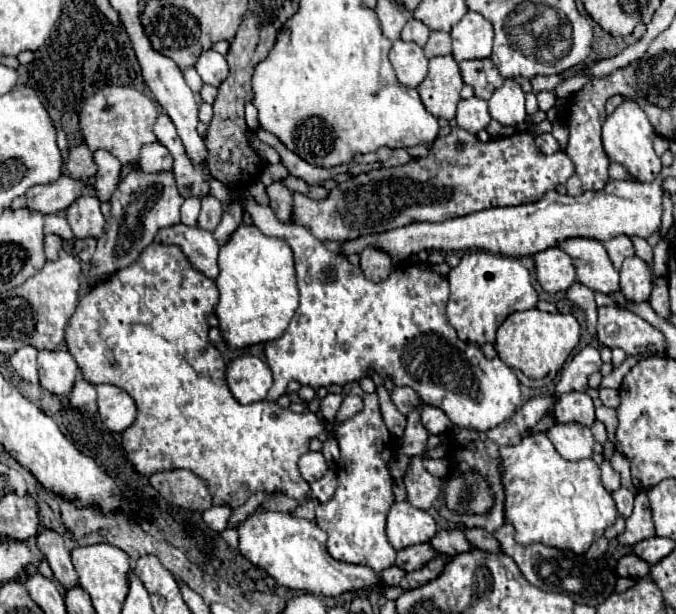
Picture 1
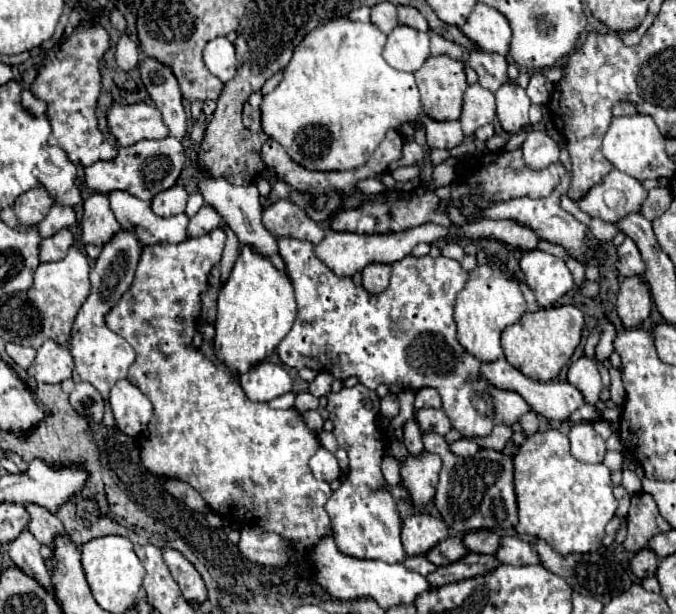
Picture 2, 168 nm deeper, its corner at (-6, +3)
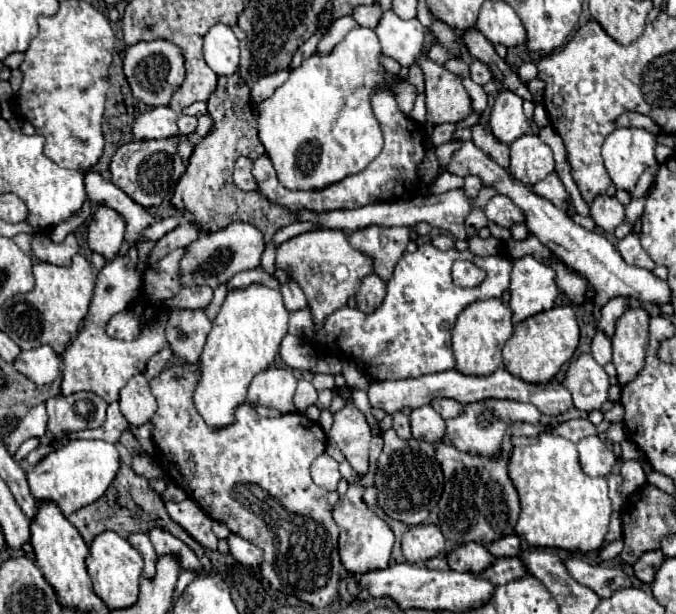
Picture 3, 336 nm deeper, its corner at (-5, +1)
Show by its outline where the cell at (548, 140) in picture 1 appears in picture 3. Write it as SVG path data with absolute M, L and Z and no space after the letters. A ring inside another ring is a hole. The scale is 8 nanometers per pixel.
M533 132L511 144L511 172L527 186L543 180L555 170L553 150Z

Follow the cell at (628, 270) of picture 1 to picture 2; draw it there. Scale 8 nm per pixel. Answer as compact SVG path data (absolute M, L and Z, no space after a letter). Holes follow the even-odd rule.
M630 276L622 282L616 308L624 328L636 328L648 320L652 298L650 288L642 280L642 276Z

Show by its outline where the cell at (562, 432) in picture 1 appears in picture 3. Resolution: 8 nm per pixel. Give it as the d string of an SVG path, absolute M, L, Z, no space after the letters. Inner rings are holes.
M587 436L577 442L581 468L589 476L609 476L611 468L617 464L615 454L605 446L599 436Z

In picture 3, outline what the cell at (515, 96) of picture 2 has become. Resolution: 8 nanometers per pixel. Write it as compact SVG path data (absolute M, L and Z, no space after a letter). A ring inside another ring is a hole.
M501 90L489 114L489 126L501 144L513 144L521 138L531 128L523 114L523 98L511 90Z

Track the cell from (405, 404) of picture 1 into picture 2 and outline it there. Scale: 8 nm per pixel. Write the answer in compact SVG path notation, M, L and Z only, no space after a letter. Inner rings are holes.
M422 388L416 392L416 402L414 408L440 408L442 406L442 398L438 396L436 388Z

